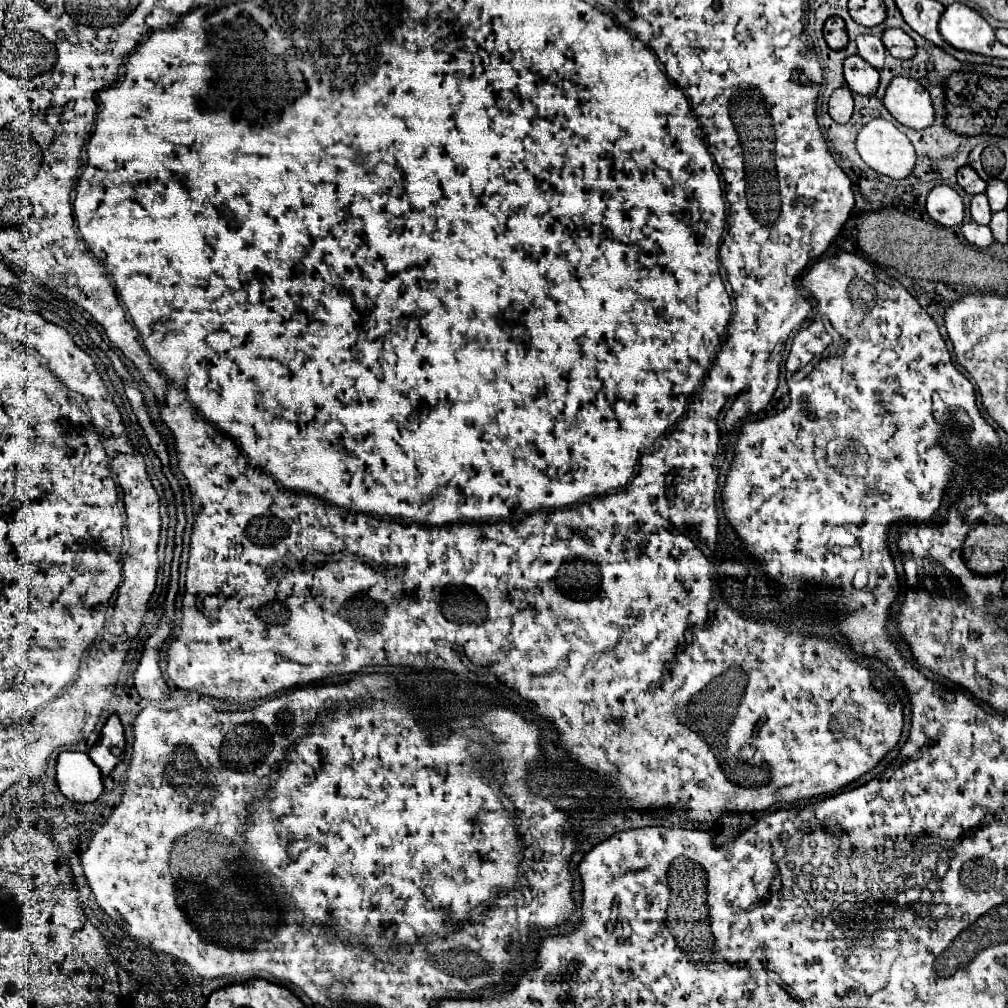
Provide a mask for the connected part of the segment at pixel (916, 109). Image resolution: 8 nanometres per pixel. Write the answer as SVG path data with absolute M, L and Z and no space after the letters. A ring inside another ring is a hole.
M896 76L884 96L884 106L888 112L904 126L914 130L924 130L934 122L934 104L930 92L912 78Z

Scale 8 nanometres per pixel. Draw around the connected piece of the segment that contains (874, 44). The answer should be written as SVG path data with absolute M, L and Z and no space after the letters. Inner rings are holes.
M858 36L856 46L858 46L858 54L868 64L872 64L876 70L882 70L884 58L886 58L886 48L878 36Z

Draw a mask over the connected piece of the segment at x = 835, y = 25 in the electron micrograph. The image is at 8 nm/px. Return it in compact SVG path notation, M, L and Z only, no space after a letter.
M838 16L828 18L826 24L824 24L824 38L826 38L826 44L832 50L846 48L846 44L848 44L848 32L846 32L844 20L838 18Z

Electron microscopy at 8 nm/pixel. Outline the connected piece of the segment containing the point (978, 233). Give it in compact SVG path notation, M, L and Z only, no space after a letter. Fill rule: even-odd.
M976 222L964 224L964 226L962 226L962 234L964 234L964 238L966 238L970 244L974 244L974 246L978 246L978 248L988 248L988 246L994 242L990 228L988 228L988 226L980 226L980 224L976 224Z

